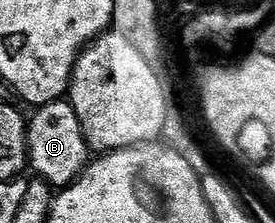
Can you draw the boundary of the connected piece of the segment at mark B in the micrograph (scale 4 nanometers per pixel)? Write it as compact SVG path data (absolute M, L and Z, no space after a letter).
M61 99L51 104L38 106L28 119L29 166L36 177L54 191L60 192L73 185L91 161L91 151L83 136L79 116L67 100Z

